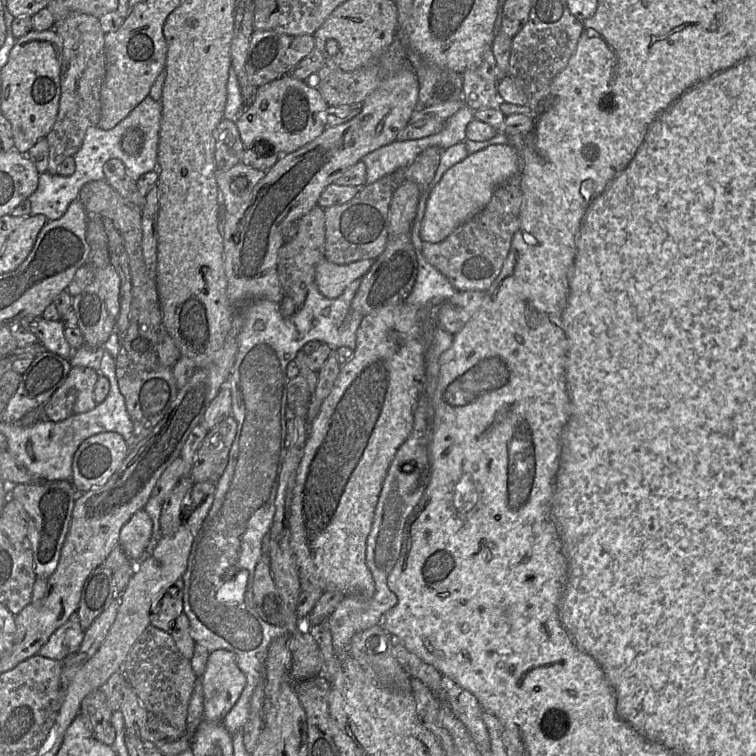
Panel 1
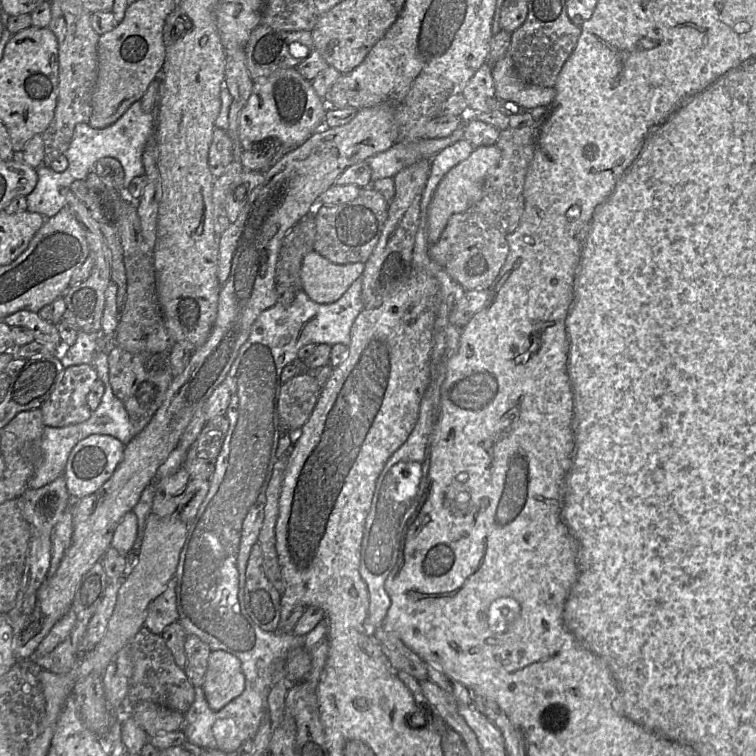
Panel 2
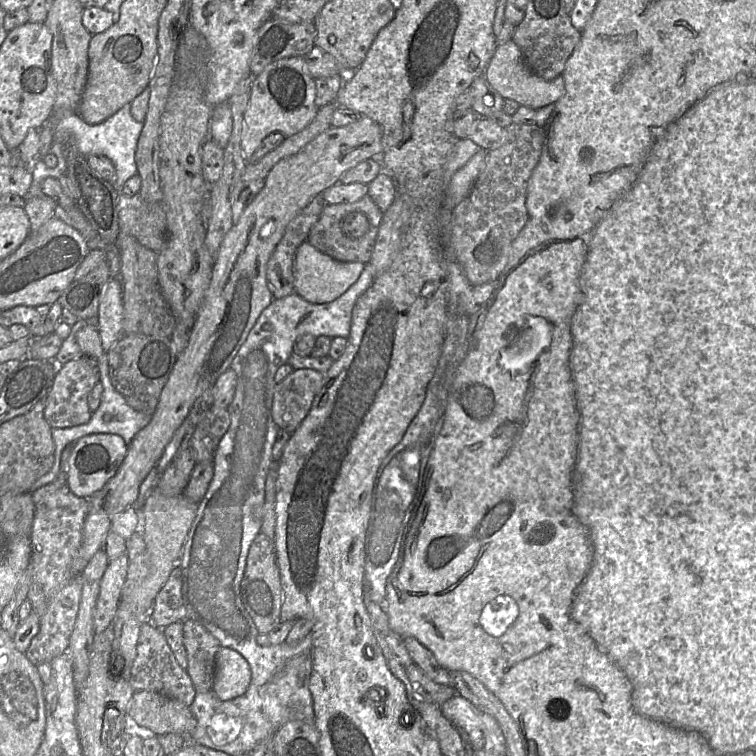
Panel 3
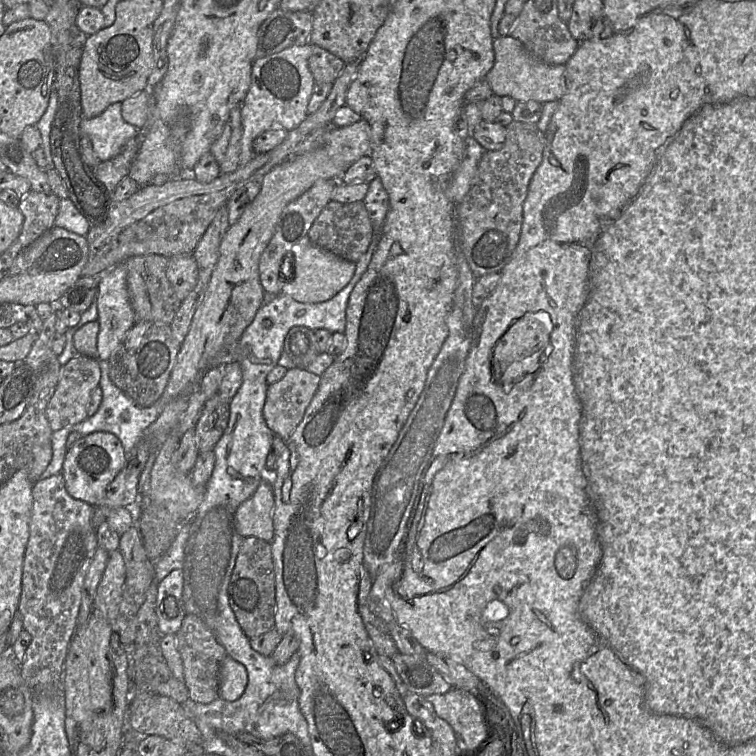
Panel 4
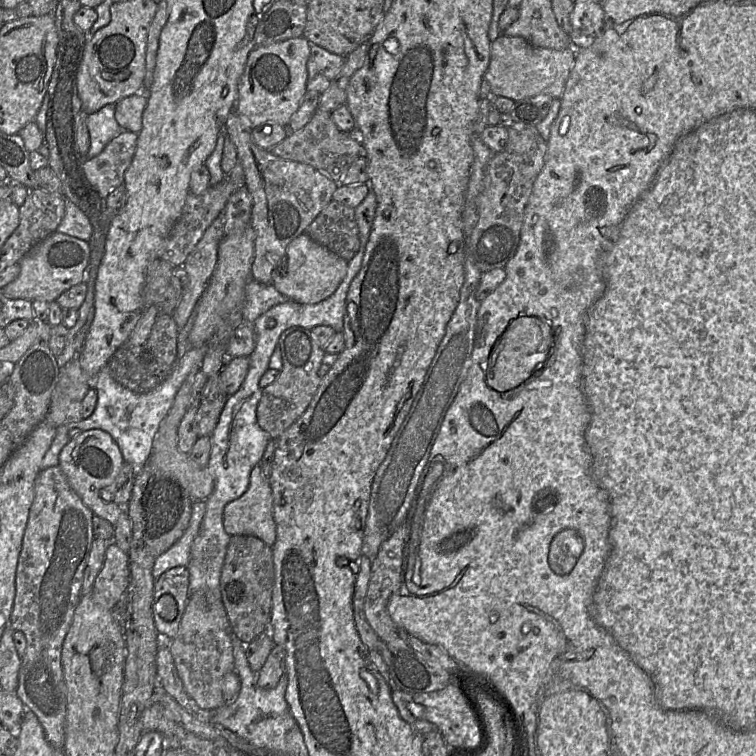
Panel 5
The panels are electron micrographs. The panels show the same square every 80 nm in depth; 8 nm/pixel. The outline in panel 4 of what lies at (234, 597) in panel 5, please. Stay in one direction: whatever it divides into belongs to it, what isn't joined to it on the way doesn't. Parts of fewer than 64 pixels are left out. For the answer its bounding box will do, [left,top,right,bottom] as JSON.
[228,536,276,638]

